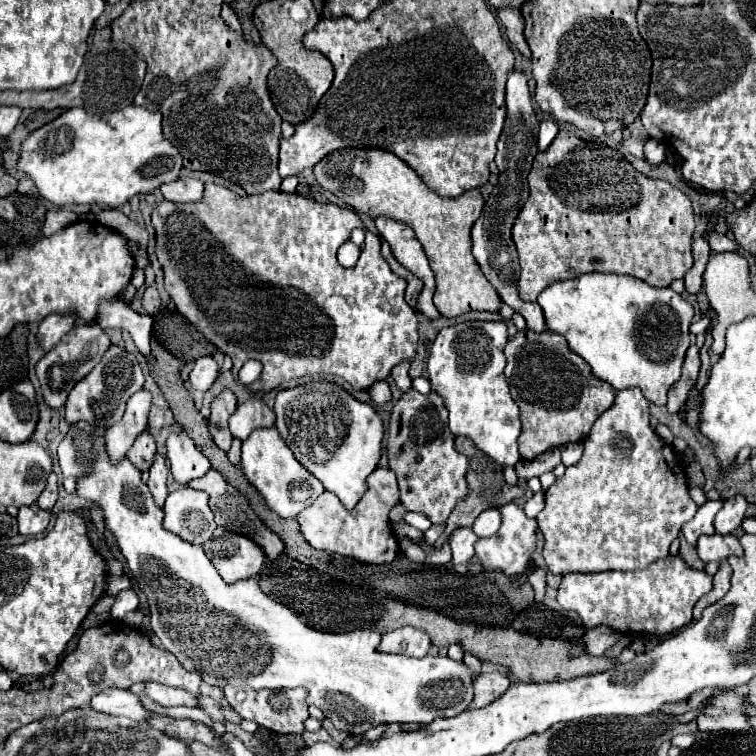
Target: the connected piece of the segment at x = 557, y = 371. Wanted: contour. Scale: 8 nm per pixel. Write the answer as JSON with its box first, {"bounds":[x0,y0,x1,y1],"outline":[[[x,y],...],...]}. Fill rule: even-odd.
{"bounds":[505,330,615,460],"outline":[[[521,330],[509,338],[505,356],[505,376],[511,396],[521,410],[523,434],[519,436],[519,454],[523,460],[533,460],[549,448],[585,440],[593,422],[609,410],[615,400],[615,388],[595,378],[587,362],[555,332],[535,334],[531,330]]]}

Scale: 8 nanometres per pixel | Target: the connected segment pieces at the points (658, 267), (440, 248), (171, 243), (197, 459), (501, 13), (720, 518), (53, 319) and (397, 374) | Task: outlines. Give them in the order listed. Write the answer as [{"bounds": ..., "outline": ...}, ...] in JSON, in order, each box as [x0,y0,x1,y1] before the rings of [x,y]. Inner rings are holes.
[{"bounds":[513,130,695,302],"outline":[[[561,130],[551,146],[537,154],[533,170],[529,172],[529,190],[531,194],[513,224],[513,242],[521,262],[519,296],[527,302],[535,302],[549,284],[587,272],[631,274],[651,286],[663,288],[683,278],[693,266],[691,240],[695,216],[691,200],[673,184],[643,176],[621,152],[609,146],[607,168],[603,168],[603,148],[597,142],[585,142],[573,132]]]},{"bounds":[315,148,501,318],"outline":[[[345,148],[343,154],[335,150],[315,164],[315,176],[325,190],[339,196],[353,210],[373,218],[391,216],[413,226],[435,272],[437,290],[433,304],[439,314],[455,318],[471,310],[499,312],[501,298],[471,254],[471,226],[485,206],[477,188],[467,190],[459,198],[443,198],[433,192],[409,164],[403,164],[399,156],[381,148]]]},{"bounds":[153,184,417,392],"outline":[[[207,184],[205,194],[199,202],[191,204],[175,204],[163,200],[155,210],[153,210],[153,226],[157,232],[157,244],[155,252],[157,258],[163,266],[165,272],[165,290],[173,298],[177,310],[209,340],[213,342],[219,350],[229,354],[233,358],[233,374],[239,372],[239,368],[249,360],[255,358],[263,364],[263,372],[259,380],[249,386],[253,392],[269,392],[283,384],[285,380],[293,380],[305,374],[315,374],[315,372],[327,372],[345,378],[353,388],[363,390],[373,386],[375,382],[385,380],[391,370],[401,364],[401,362],[411,362],[417,352],[417,314],[411,310],[411,306],[405,302],[405,288],[407,282],[401,276],[395,276],[395,272],[389,268],[387,260],[379,252],[379,238],[365,228],[361,222],[359,214],[353,212],[351,208],[341,208],[337,204],[319,204],[313,198],[303,198],[299,194],[285,194],[285,192],[261,192],[261,194],[249,194],[249,196],[239,196],[233,190],[219,186],[219,184]],[[355,228],[361,228],[365,232],[365,252],[361,254],[359,262],[353,268],[343,268],[337,262],[337,248],[349,240],[351,232]]]},{"bounds":[167,432,211,484],"outline":[[[173,432],[167,438],[167,458],[171,462],[171,474],[179,484],[189,484],[193,478],[201,478],[211,470],[211,462],[195,448],[193,440],[185,432]]]},{"bounds":[497,8,531,58],"outline":[[[499,8],[497,10],[497,18],[501,20],[501,24],[505,26],[505,36],[511,44],[515,44],[519,48],[519,52],[525,56],[525,58],[531,58],[531,50],[525,42],[525,36],[523,36],[523,30],[525,30],[525,20],[521,16],[519,10],[515,8]]]},{"bounds":[713,496,749,534],"outline":[[[733,496],[733,498],[725,500],[723,508],[719,510],[719,514],[715,516],[715,522],[713,522],[715,532],[719,532],[719,534],[731,534],[735,528],[739,528],[741,522],[743,522],[743,518],[745,518],[747,506],[749,506],[749,502],[743,496],[737,496],[737,498]]]},{"bounds":[39,314,77,352],"outline":[[[49,314],[41,326],[39,326],[39,344],[47,352],[51,350],[73,326],[75,326],[77,316],[75,314]]]},{"bounds":[393,364,411,392],"outline":[[[401,364],[401,366],[397,366],[395,370],[393,370],[393,380],[395,380],[395,384],[401,388],[401,392],[407,392],[407,390],[411,390],[411,378],[409,378],[409,366],[407,364]]]}]

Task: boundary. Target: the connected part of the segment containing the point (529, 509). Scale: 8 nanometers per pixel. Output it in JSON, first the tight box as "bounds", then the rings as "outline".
{"bounds":[523,490,545,518],"outline":[[[539,490],[539,492],[533,494],[533,498],[523,506],[523,512],[525,512],[527,516],[535,518],[535,516],[543,510],[543,506],[545,506],[545,490]]]}

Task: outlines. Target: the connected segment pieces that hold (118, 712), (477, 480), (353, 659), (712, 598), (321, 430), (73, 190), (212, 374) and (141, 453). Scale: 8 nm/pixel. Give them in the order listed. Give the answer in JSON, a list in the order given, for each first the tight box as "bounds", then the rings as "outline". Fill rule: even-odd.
[{"bounds":[91,688,151,720],"outline":[[[121,688],[103,690],[91,700],[91,708],[107,712],[111,716],[125,716],[133,720],[147,720],[151,714],[147,708],[143,708],[139,696],[135,696],[131,690]]]},{"bounds":[441,438,521,542],"outline":[[[457,438],[455,440],[455,448],[459,448],[459,452],[467,454],[469,458],[469,472],[467,472],[467,482],[471,484],[471,496],[463,502],[457,504],[455,512],[451,512],[451,516],[447,518],[447,528],[443,530],[441,534],[441,542],[447,540],[447,536],[457,528],[457,526],[471,526],[473,520],[483,512],[483,510],[489,510],[493,506],[503,506],[511,500],[515,500],[517,496],[521,496],[521,488],[519,486],[507,486],[505,478],[503,478],[503,466],[499,466],[497,462],[493,462],[489,456],[483,456],[483,452],[471,442],[471,440],[465,440],[465,438]]]},{"bounds":[59,424,475,734],"outline":[[[71,424],[67,436],[63,438],[63,442],[59,444],[59,464],[61,464],[61,470],[63,470],[63,476],[83,476],[87,472],[91,472],[89,478],[81,478],[79,484],[77,484],[77,494],[87,498],[87,500],[93,500],[99,504],[101,512],[103,512],[103,518],[105,518],[105,526],[115,534],[117,538],[117,544],[119,544],[119,550],[123,552],[123,556],[127,558],[127,564],[129,564],[129,572],[133,576],[133,580],[139,584],[141,592],[147,596],[147,602],[149,602],[149,610],[151,610],[151,628],[153,632],[157,634],[157,638],[161,640],[163,648],[169,650],[173,656],[177,656],[177,660],[191,672],[199,672],[201,678],[211,684],[211,686],[217,686],[217,688],[225,688],[225,686],[251,686],[251,688],[297,688],[297,686],[303,686],[309,690],[309,698],[307,702],[309,704],[315,704],[323,710],[323,714],[333,722],[333,726],[337,730],[345,730],[349,734],[363,734],[365,728],[375,728],[375,726],[381,726],[381,724],[391,724],[391,722],[415,722],[415,724],[429,724],[431,720],[435,720],[435,716],[443,716],[443,718],[449,718],[449,716],[457,716],[461,714],[475,698],[475,674],[471,672],[471,668],[463,662],[463,660],[451,660],[449,656],[423,656],[423,658],[411,658],[411,656],[397,656],[397,654],[381,654],[377,652],[377,646],[379,646],[379,636],[375,630],[353,630],[353,632],[339,632],[339,634],[329,634],[329,632],[313,632],[313,628],[305,626],[299,616],[287,608],[285,604],[279,604],[275,602],[271,596],[267,596],[259,582],[253,580],[253,578],[247,578],[247,580],[239,580],[235,584],[225,584],[223,578],[219,576],[219,572],[213,568],[211,560],[205,556],[203,548],[201,546],[195,546],[195,544],[189,544],[185,540],[181,540],[179,536],[167,532],[163,528],[163,510],[155,506],[155,502],[151,500],[151,492],[149,488],[141,482],[141,472],[133,466],[129,460],[123,460],[119,464],[109,464],[107,460],[107,452],[103,448],[103,436],[105,436],[105,430],[103,428],[95,428],[95,424]]]},{"bounds":[693,562,731,620],"outline":[[[723,562],[721,568],[719,568],[719,572],[717,572],[715,578],[713,578],[713,590],[707,592],[703,598],[699,598],[699,602],[695,604],[695,608],[693,608],[693,618],[699,620],[699,618],[701,618],[701,612],[703,612],[707,606],[719,602],[719,600],[729,592],[729,588],[731,588],[731,566],[729,566],[727,562]]]},{"bounds":[275,380,383,510],"outline":[[[327,380],[279,390],[275,414],[275,428],[295,458],[325,486],[325,490],[333,492],[347,510],[353,510],[367,492],[367,476],[381,460],[383,418],[373,406],[359,402],[345,388]]]},{"bounds":[19,106,183,208],"outline":[[[129,106],[111,114],[87,114],[83,108],[71,108],[53,122],[41,126],[23,142],[19,168],[33,178],[41,196],[55,206],[71,204],[101,204],[105,208],[119,208],[135,194],[151,192],[165,182],[179,178],[183,168],[183,154],[163,134],[163,114],[143,106]]]},{"bounds":[189,356,219,392],"outline":[[[201,356],[201,358],[195,362],[193,370],[191,370],[189,382],[193,384],[193,388],[205,392],[205,390],[209,390],[211,384],[215,382],[217,372],[219,372],[217,360],[215,360],[213,356]]]},{"bounds":[127,432,157,472],"outline":[[[143,432],[143,434],[135,440],[131,452],[127,452],[127,458],[129,458],[141,472],[147,472],[147,470],[151,468],[153,460],[155,460],[155,458],[153,458],[155,452],[157,452],[157,446],[155,446],[153,436],[151,436],[149,432]]]}]

